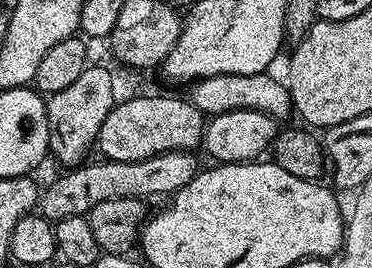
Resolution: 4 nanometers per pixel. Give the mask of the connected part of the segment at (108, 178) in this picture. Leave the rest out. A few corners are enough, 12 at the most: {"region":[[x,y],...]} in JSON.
{"region":[[192,151],[68,169],[40,193],[51,222],[103,201],[172,195],[199,171]]}

